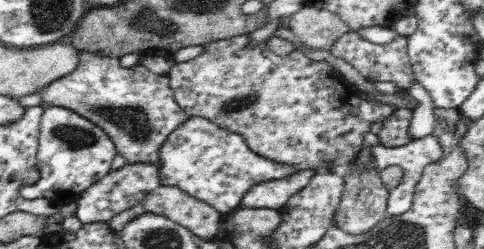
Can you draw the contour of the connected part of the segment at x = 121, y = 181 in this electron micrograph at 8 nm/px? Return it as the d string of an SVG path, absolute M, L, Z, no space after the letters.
M128 163L117 170L111 170L104 178L83 190L75 199L76 218L84 225L92 222L109 222L114 216L132 208L147 194L158 188L159 170L152 163Z

